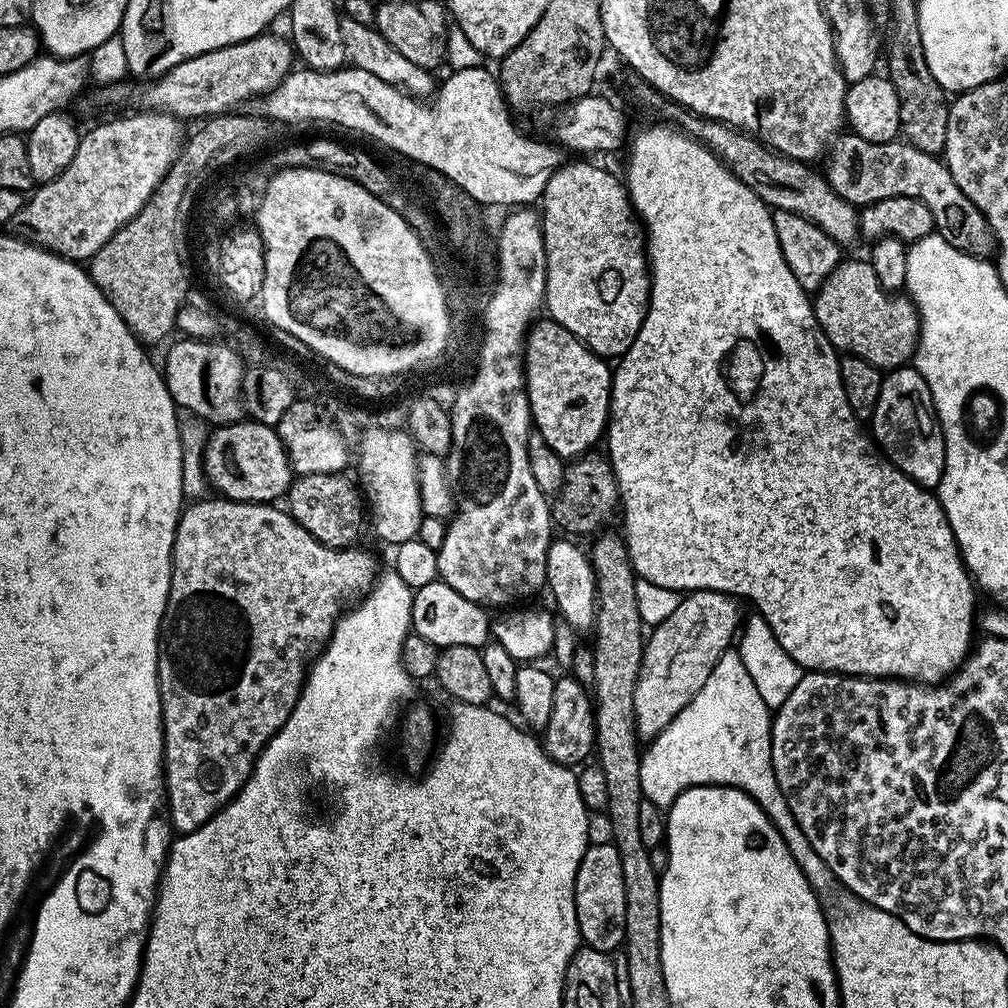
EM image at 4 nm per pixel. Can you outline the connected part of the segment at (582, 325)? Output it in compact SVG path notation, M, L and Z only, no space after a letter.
M561 164L546 182L542 197L542 223L546 250L547 315L574 334L598 356L619 358L634 342L648 312L648 295L653 282L646 255L642 224L628 199L627 187L612 172L596 164Z

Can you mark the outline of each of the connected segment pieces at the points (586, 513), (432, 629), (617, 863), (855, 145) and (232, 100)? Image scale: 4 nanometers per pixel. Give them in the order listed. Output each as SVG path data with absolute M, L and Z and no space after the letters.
M585 454L577 456L565 467L564 481L551 501L552 523L557 529L565 528L573 537L599 533L608 515L617 511L620 490L616 487L616 475L607 455Z
M437 578L426 586L415 589L412 597L411 631L420 635L439 650L450 646L474 646L480 648L490 640L490 616L481 605L470 602L458 594L449 584Z
M610 842L593 843L584 852L575 875L576 921L581 941L592 949L615 953L625 943L625 882L622 878L621 856Z
M853 134L836 137L827 153L828 185L846 202L857 206L869 206L888 198L914 198L929 207L935 220L935 231L954 250L971 256L988 258L997 251L996 239L990 230L990 222L962 194L954 174L940 156L918 150L914 145L897 138L888 142L868 142Z
M268 35L251 36L240 44L203 52L174 66L166 74L149 79L144 92L144 100L148 103L145 105L151 111L166 112L189 122L195 116L211 118L239 109L251 96L260 98L272 92L293 71L294 49L287 39Z

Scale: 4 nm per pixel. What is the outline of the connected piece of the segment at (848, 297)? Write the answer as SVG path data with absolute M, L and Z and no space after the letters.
M845 259L838 265L814 294L814 311L818 326L832 347L841 353L862 358L881 370L905 367L916 355L916 345L920 342L920 315L916 313L915 304L904 294L893 298L883 288L874 272L874 266L867 259Z

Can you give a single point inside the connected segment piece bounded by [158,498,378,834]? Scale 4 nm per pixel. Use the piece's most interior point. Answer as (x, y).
(248, 587)

